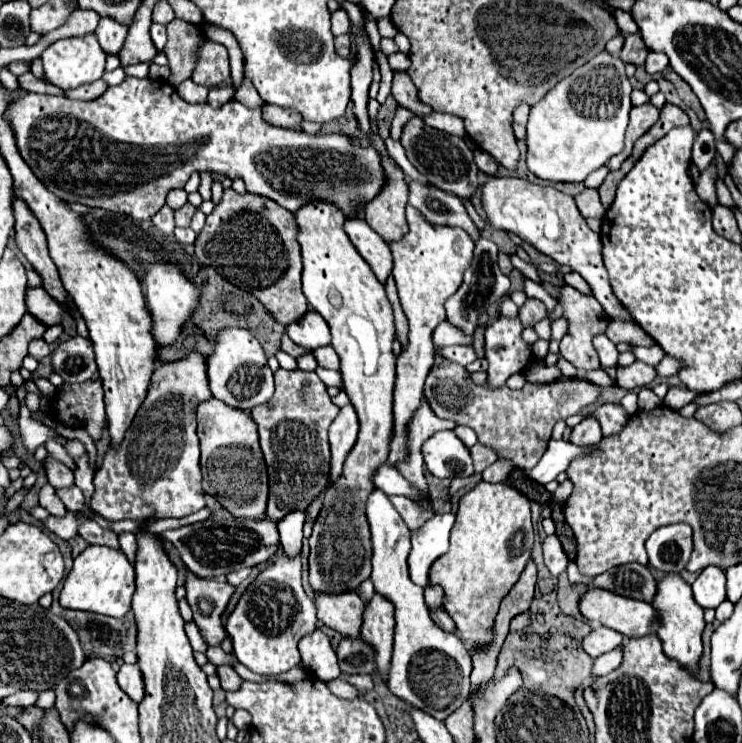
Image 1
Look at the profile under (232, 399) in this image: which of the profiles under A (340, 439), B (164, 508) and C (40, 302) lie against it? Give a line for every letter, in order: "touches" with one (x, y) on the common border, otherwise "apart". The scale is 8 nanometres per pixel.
A: apart
B: touches (208, 376)
C: apart

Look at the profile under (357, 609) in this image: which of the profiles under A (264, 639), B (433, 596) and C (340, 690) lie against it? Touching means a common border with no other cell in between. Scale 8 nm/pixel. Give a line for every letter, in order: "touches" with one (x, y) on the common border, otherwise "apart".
A: touches (316, 614)
B: apart
C: apart

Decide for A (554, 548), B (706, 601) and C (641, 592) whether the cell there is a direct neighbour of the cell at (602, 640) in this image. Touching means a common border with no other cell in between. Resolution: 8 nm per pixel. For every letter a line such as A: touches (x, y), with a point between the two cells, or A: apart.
A: apart
B: apart
C: apart

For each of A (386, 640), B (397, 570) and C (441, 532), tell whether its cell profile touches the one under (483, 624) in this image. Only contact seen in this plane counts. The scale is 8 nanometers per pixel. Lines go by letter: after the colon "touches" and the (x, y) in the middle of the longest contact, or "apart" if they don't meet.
A: apart
B: touches (462, 640)
C: touches (445, 552)

